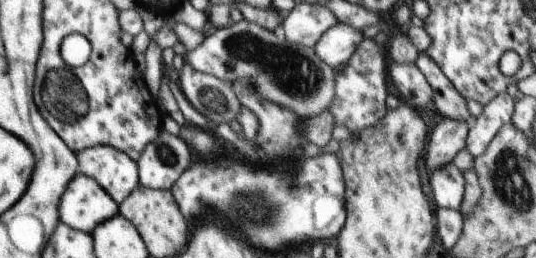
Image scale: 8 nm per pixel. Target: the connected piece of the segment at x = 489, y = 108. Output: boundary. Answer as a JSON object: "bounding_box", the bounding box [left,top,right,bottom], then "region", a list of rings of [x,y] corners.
{"bounding_box":[465,92,515,157],"region":[[[502,92],[483,106],[479,116],[468,120],[465,150],[470,152],[472,157],[480,156],[488,148],[488,144],[494,140],[500,128],[503,128],[504,124],[511,123],[514,104],[515,100],[512,96]]]}

